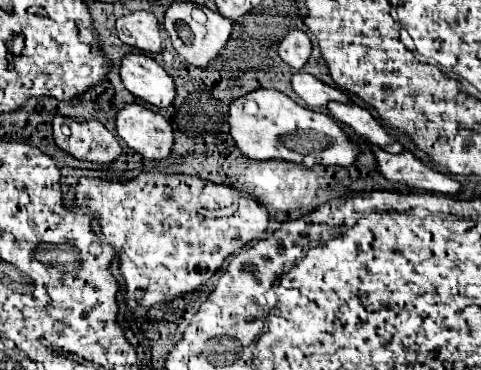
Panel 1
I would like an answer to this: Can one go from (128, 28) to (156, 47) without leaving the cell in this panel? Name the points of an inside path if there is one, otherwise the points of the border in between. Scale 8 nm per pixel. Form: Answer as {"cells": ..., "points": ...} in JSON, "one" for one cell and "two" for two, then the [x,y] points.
{"cells":"one","points":[[142,39]]}

